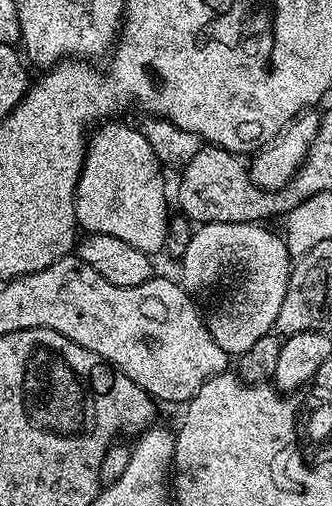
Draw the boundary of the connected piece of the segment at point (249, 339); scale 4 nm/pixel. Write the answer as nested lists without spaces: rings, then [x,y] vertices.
[[[259,222],[201,224],[194,230],[183,252],[181,283],[192,294],[215,292],[215,305],[206,317],[207,329],[228,357],[238,358],[273,332],[281,302],[285,302],[293,258],[286,239]]]

